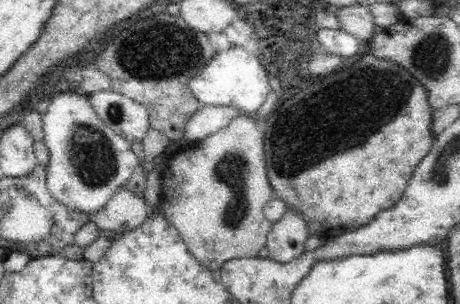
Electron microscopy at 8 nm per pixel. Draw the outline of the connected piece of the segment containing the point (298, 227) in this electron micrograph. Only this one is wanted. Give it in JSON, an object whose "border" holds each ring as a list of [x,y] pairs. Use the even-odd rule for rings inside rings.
{"border":[[[287,209],[284,215],[273,223],[267,237],[269,260],[285,264],[298,257],[309,237],[305,221],[295,211]]]}

